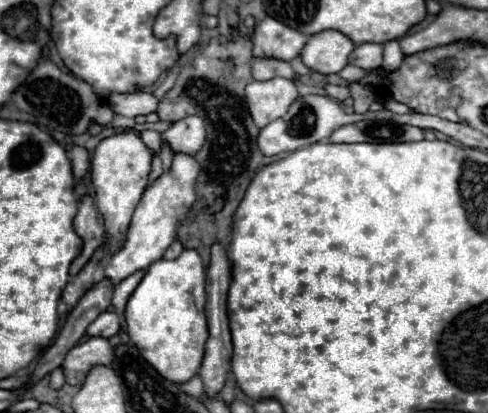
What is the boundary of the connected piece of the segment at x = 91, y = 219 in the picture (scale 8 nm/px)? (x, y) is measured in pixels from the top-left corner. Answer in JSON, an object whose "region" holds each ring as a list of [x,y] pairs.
{"region":[[[84,195],[78,199],[78,213],[74,217],[74,229],[82,237],[84,247],[82,247],[82,253],[70,265],[70,277],[74,277],[88,263],[92,253],[104,241],[104,229],[98,221],[98,209],[90,195]]]}

